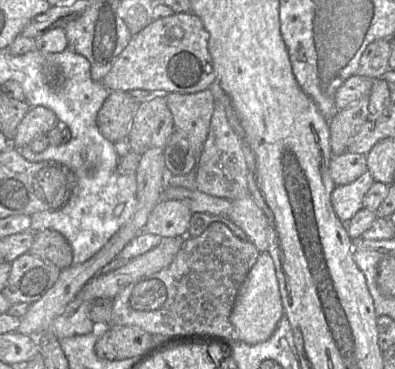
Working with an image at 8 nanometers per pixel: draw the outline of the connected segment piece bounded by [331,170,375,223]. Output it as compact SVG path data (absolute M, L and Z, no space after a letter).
M367 170L354 182L334 188L331 204L340 221L349 222L363 208L364 197L374 182Z

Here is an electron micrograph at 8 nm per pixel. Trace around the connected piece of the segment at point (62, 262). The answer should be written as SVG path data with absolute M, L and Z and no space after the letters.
M56 230L34 232L34 240L29 253L55 264L61 270L72 265L72 247L68 240Z

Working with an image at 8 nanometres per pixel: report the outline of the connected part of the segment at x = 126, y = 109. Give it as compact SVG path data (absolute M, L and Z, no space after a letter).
M111 91L96 117L103 137L112 143L126 138L138 104L128 92Z

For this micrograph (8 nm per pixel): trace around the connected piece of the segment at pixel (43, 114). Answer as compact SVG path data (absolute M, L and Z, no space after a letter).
M44 106L31 107L17 126L11 145L20 148L29 143L39 134L46 134L60 124L56 114Z

